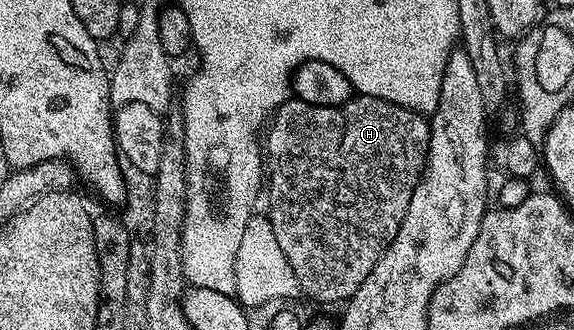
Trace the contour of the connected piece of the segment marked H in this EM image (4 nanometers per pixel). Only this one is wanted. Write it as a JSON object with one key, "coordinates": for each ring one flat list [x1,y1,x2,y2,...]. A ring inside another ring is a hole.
{"coordinates":[[292,96,274,112,274,117,266,130,266,198,268,194,266,217,274,228,274,237,277,238,278,245,282,248,282,256,286,256,300,289,305,295,308,293,316,302,344,304,354,296,354,292,358,292,362,280,366,280,366,276,370,276,374,264,378,264,378,260,394,240,394,236,406,216,406,208,410,208,410,196,414,196,414,188,420,182,420,175,424,172,424,164,428,160,428,141,430,140,428,123,429,119,425,115,396,106,393,102,363,96,354,96,341,106,315,106,306,104,301,98]]}

